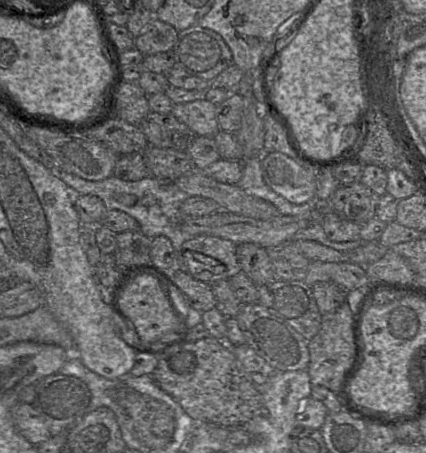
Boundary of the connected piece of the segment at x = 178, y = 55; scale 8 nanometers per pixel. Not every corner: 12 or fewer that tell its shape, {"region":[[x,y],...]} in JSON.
{"region":[[198,24],[178,32],[176,67],[207,82],[233,64],[223,38]]}

